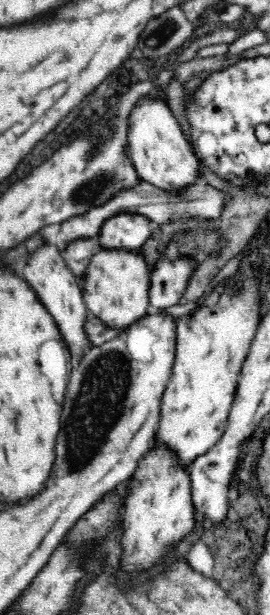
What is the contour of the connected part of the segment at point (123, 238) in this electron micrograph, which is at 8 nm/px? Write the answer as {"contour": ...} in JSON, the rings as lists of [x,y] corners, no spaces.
{"contour":[[[120,213],[109,217],[102,225],[97,244],[103,249],[140,251],[151,236],[150,220],[137,213]]]}

